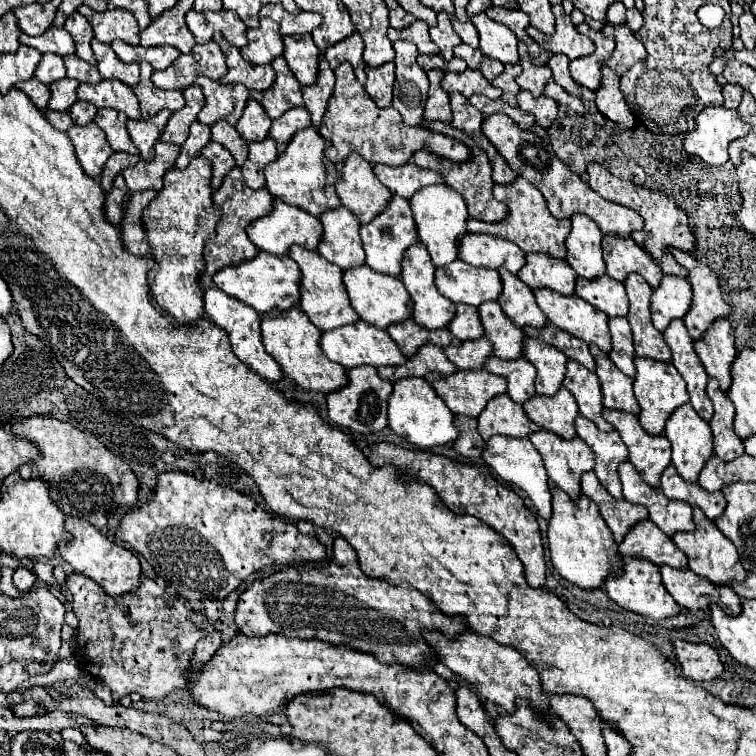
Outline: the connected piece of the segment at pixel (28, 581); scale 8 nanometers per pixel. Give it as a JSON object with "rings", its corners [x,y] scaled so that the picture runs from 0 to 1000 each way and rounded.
{"rings":[[[25,749],[17,759],[17,772],[22,775],[22,780],[38,780],[46,767],[49,767],[49,762],[44,759],[44,754],[38,749]]]}

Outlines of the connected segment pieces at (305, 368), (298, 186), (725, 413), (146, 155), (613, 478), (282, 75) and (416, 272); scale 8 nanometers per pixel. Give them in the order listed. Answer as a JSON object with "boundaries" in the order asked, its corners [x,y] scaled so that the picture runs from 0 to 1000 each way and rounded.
{"boundaries":[[[[382,407],[380,413],[369,413],[369,410],[351,413],[345,418],[345,439],[348,439],[351,463],[372,481],[374,495],[390,503],[398,513],[435,521],[459,511],[459,489],[451,481],[438,479],[427,468],[422,458],[427,439],[411,429],[411,423],[398,407]]],[[[417,169],[396,172],[388,180],[388,185],[382,188],[380,198],[364,214],[358,214],[358,220],[351,222],[353,251],[364,262],[374,265],[377,270],[396,272],[398,278],[403,278],[414,286],[425,286],[433,278],[448,275],[451,265],[443,254],[443,241],[448,238],[448,225],[438,212],[430,209],[430,196],[435,196],[435,193],[438,190],[433,190],[433,185],[427,185],[427,180]]],[[[938,503],[935,521],[946,537],[946,548],[938,558],[943,571],[946,603],[959,611],[972,608],[980,601],[985,601],[985,590],[983,590],[983,582],[970,571],[970,550],[972,550],[970,532],[964,529],[962,521],[956,521],[948,503]]],[[[216,146],[205,151],[200,159],[171,159],[168,172],[176,185],[176,190],[184,196],[189,212],[200,212],[205,204],[205,188],[210,185],[221,159],[226,153],[226,146]]],[[[763,550],[761,556],[763,577],[776,585],[776,590],[787,601],[787,630],[800,643],[800,648],[813,659],[824,661],[821,635],[816,627],[816,616],[829,608],[829,590],[816,577],[816,571],[795,571],[782,556],[774,550]]],[[[364,77],[361,85],[364,90],[364,111],[351,119],[351,122],[332,122],[332,130],[340,132],[351,148],[356,151],[358,159],[374,153],[380,146],[401,140],[401,130],[398,130],[398,111],[390,106],[390,101],[385,98],[385,93],[377,85],[377,77]]],[[[552,320],[549,325],[544,325],[538,333],[536,333],[536,341],[533,341],[533,360],[530,360],[530,370],[533,376],[541,381],[541,389],[549,399],[549,407],[546,407],[546,421],[554,423],[554,429],[575,437],[575,434],[591,434],[591,429],[602,421],[602,413],[604,413],[604,402],[599,402],[597,397],[591,397],[586,389],[581,389],[578,378],[575,378],[575,352],[570,349],[570,339],[562,328],[562,323]]]]}

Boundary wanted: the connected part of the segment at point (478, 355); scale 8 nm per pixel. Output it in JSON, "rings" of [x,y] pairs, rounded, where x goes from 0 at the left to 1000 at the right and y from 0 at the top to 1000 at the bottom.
{"rings":[[[644,447],[610,452],[610,458],[591,458],[589,471],[607,487],[639,487],[639,479],[652,471],[652,455]]]}

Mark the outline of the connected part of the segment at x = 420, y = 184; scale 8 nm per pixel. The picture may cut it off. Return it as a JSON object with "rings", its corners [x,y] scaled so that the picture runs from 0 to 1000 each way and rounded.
{"rings":[[[538,214],[533,220],[512,220],[512,217],[496,217],[493,220],[496,233],[525,259],[541,265],[552,251],[570,246],[570,243],[586,243],[586,235],[573,228],[554,222],[546,214]]]}

